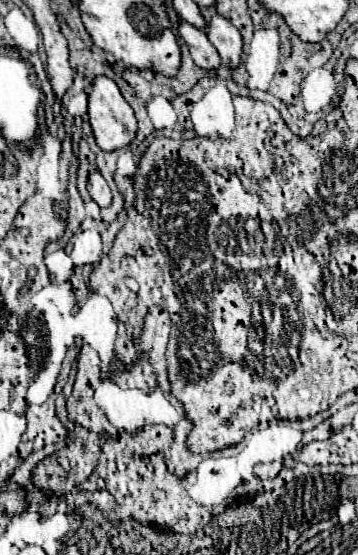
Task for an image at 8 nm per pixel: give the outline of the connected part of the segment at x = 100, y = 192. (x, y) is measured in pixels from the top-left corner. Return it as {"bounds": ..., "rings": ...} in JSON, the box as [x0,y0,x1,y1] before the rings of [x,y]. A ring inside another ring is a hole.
{"bounds":[88,170,112,206],"rings":[[[98,170],[90,172],[88,176],[88,192],[92,196],[94,202],[98,202],[98,206],[110,206],[112,202],[112,194],[110,194],[110,188],[106,184],[106,180],[102,178],[102,174]]]}

